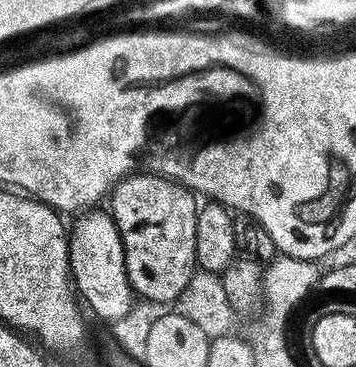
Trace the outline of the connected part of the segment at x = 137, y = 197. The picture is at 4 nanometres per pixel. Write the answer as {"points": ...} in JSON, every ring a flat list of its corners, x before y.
{"points":[[134,173,121,180,108,196,107,207,119,229,125,268,134,292,142,300,173,305,184,294,188,282,198,268,195,257,195,221,199,199,190,188,176,179,167,179,156,173,141,174]]}

